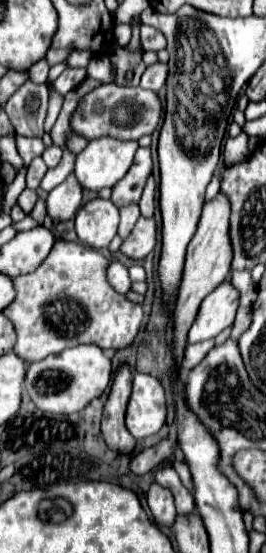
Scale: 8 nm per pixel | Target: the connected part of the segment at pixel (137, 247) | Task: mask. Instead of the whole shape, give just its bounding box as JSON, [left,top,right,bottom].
[119,219,157,261]

